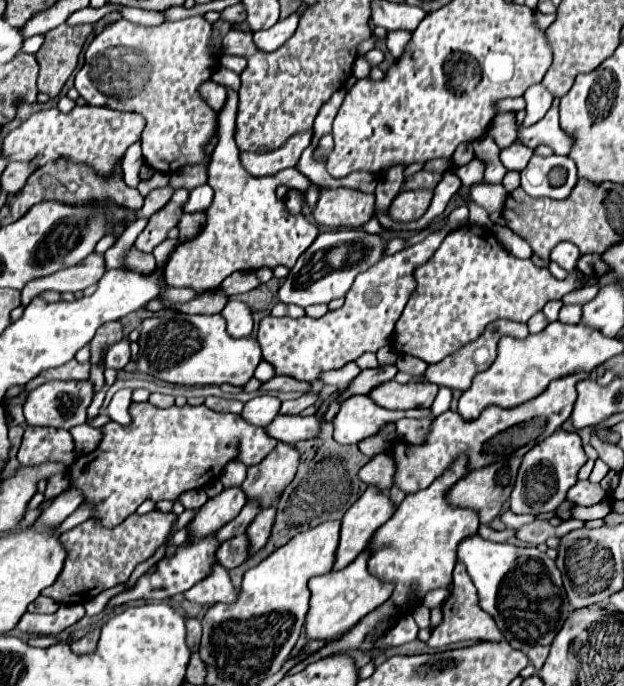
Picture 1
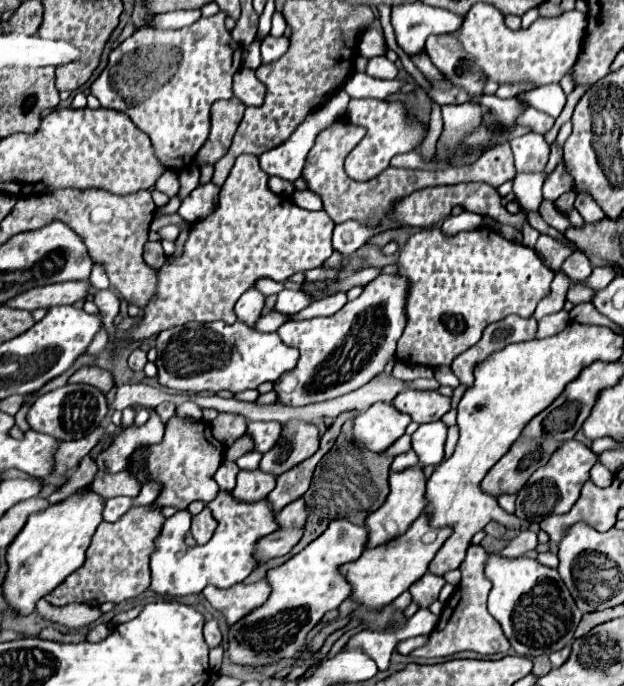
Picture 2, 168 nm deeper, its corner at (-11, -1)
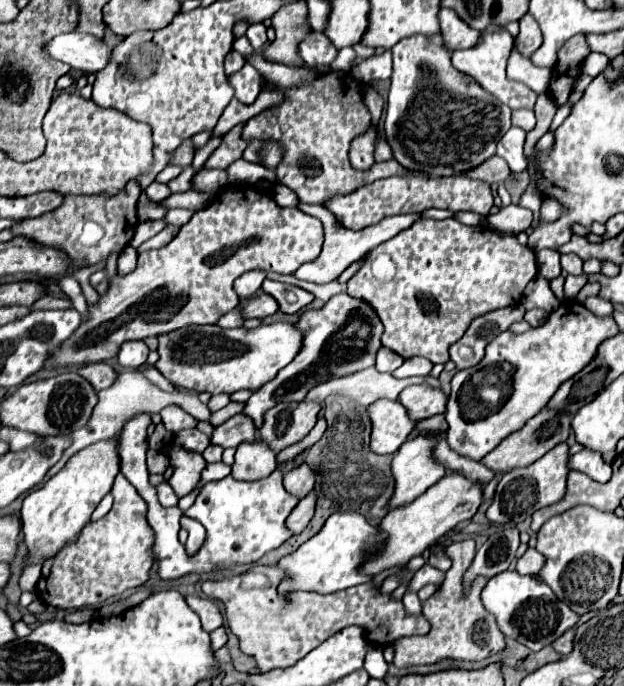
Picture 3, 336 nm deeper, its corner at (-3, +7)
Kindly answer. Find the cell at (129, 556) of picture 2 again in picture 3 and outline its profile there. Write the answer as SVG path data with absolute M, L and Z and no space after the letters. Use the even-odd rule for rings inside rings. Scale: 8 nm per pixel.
M124 474L116 476L110 494L114 496L112 510L104 518L88 522L72 546L66 546L52 562L44 564L42 580L38 584L42 602L64 610L82 608L106 602L148 580L152 568L152 556L148 554L148 546L152 546L152 528L146 520L148 504Z

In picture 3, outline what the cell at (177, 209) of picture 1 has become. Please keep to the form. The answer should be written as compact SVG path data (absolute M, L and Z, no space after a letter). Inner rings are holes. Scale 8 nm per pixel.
M128 246L128 250L124 250L124 254L120 254L120 258L118 258L118 274L124 276L124 274L132 272L136 268L136 264L138 264L138 250Z

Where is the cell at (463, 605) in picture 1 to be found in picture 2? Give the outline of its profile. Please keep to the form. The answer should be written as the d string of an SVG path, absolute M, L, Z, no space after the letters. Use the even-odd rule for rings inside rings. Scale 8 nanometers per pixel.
M482 546L468 548L466 558L460 564L462 580L460 580L458 588L454 590L452 598L444 604L440 620L438 620L436 628L430 632L428 642L424 646L416 648L412 652L412 656L416 656L416 658L444 658L444 656L452 656L452 654L458 654L464 650L478 652L482 656L490 656L490 654L506 652L510 648L502 628L496 626L494 616L486 608L486 596L490 592L490 580L484 574L486 558L488 558L488 554Z

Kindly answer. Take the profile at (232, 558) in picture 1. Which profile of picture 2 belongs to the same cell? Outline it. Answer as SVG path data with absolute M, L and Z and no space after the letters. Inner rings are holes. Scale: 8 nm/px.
M282 528L282 530L276 530L276 532L268 534L268 536L264 536L256 544L256 550L260 554L260 558L258 558L260 564L264 564L270 558L288 554L300 542L302 534L304 534L304 528L300 528L300 530L284 530Z

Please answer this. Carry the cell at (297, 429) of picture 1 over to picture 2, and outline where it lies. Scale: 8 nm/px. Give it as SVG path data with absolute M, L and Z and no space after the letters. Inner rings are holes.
M248 422L246 434L254 442L252 450L260 452L260 454L268 452L280 438L280 430L282 430L282 424L278 424L278 422Z

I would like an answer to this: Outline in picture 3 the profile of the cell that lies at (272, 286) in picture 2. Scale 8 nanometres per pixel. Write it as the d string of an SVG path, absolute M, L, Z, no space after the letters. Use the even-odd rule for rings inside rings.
M264 280L262 290L268 292L270 296L274 296L280 304L280 310L286 314L296 314L298 310L302 310L304 306L308 306L314 300L314 294L308 290L302 290L298 286L290 286L290 284L282 284L282 282L274 282L274 280Z

